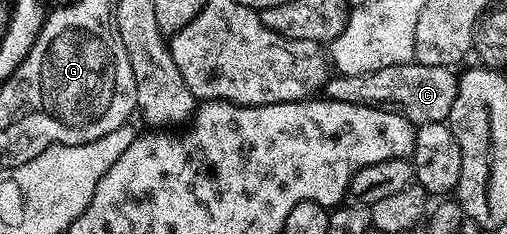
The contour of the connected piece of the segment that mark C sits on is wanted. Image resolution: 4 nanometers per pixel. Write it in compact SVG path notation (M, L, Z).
M408 63L381 67L381 71L365 75L345 75L340 72L338 75L328 76L325 97L326 100L337 103L374 105L377 109L390 109L416 126L421 126L425 123L446 122L449 111L453 111L453 99L457 99L458 86L459 79L454 68Z

